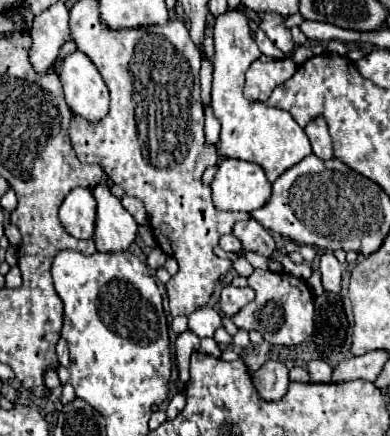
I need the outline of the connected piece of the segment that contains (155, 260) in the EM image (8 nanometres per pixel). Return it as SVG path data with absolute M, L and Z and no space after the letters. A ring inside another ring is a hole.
M152 248L152 252L148 254L148 266L152 270L158 270L160 266L164 266L164 262L166 262L166 254L160 248Z

